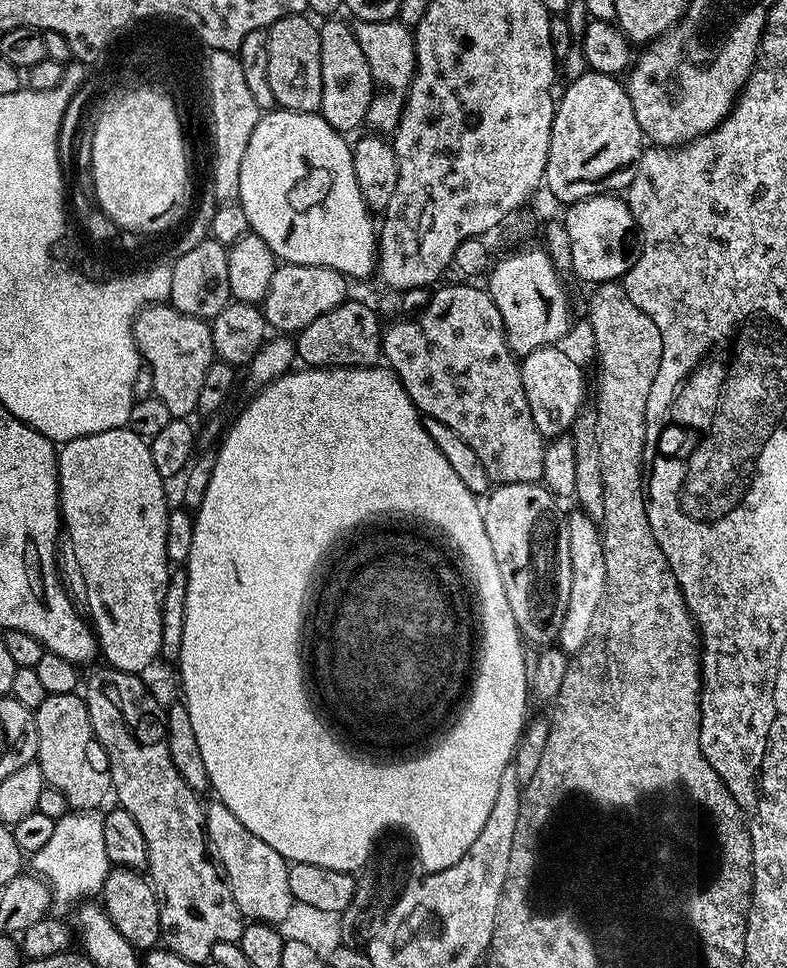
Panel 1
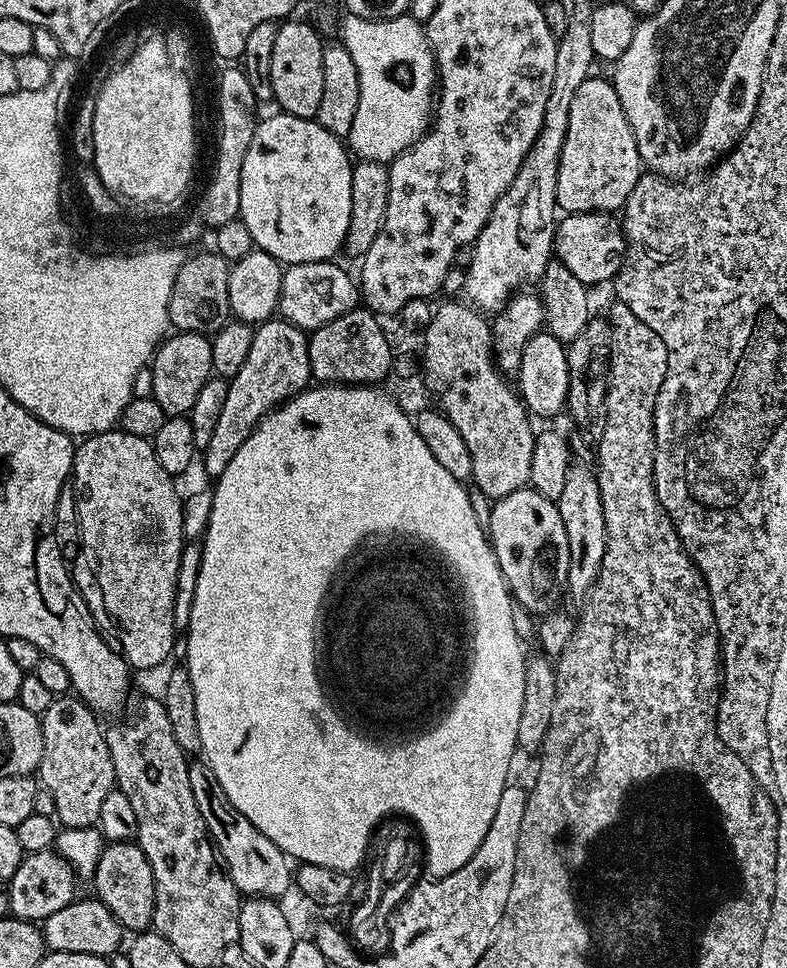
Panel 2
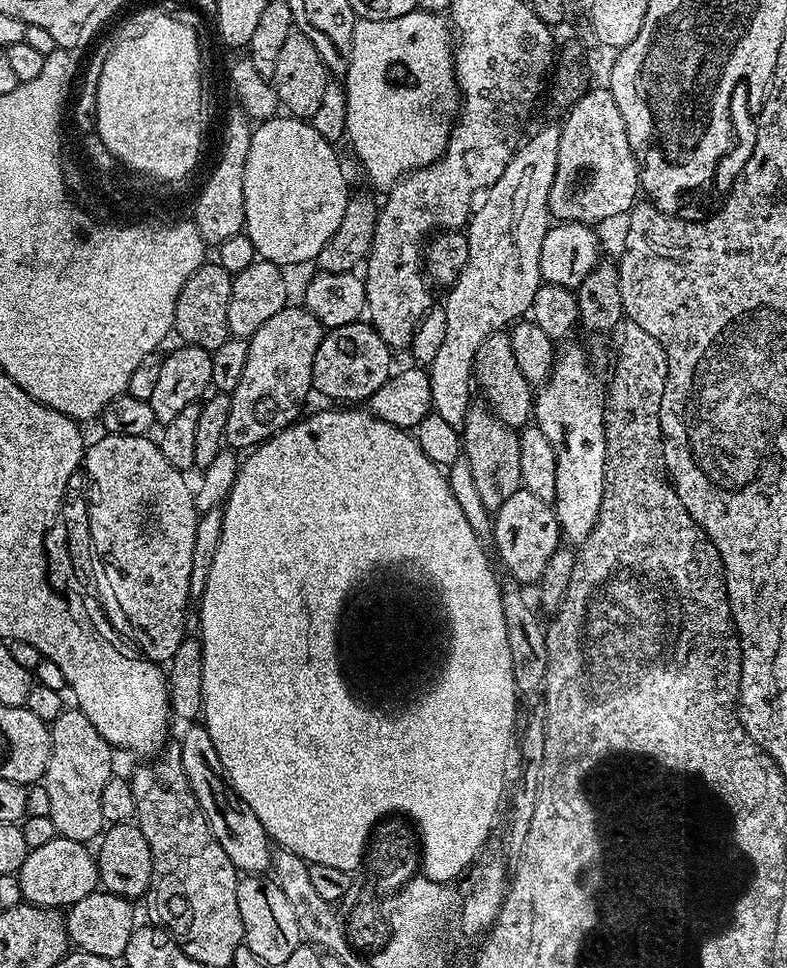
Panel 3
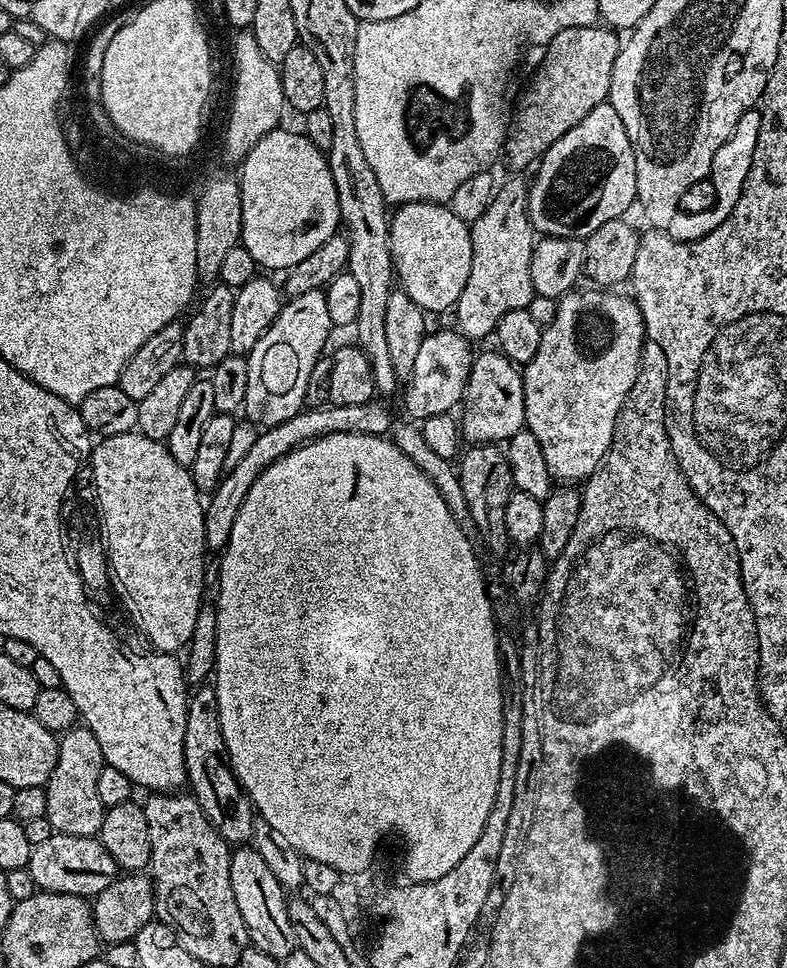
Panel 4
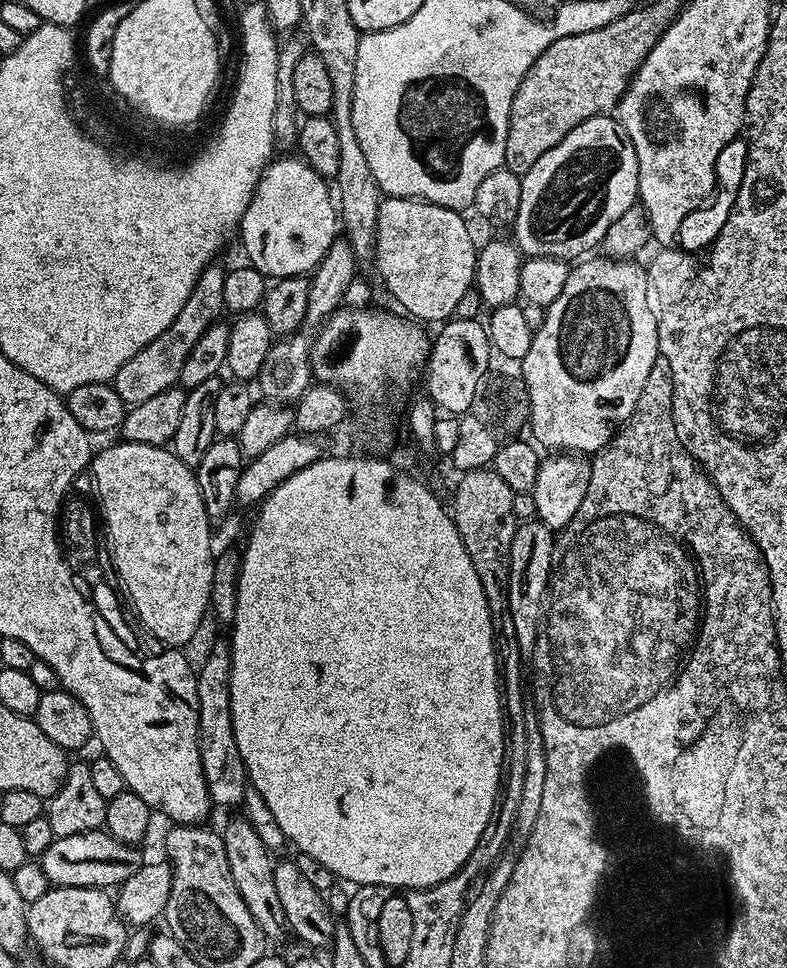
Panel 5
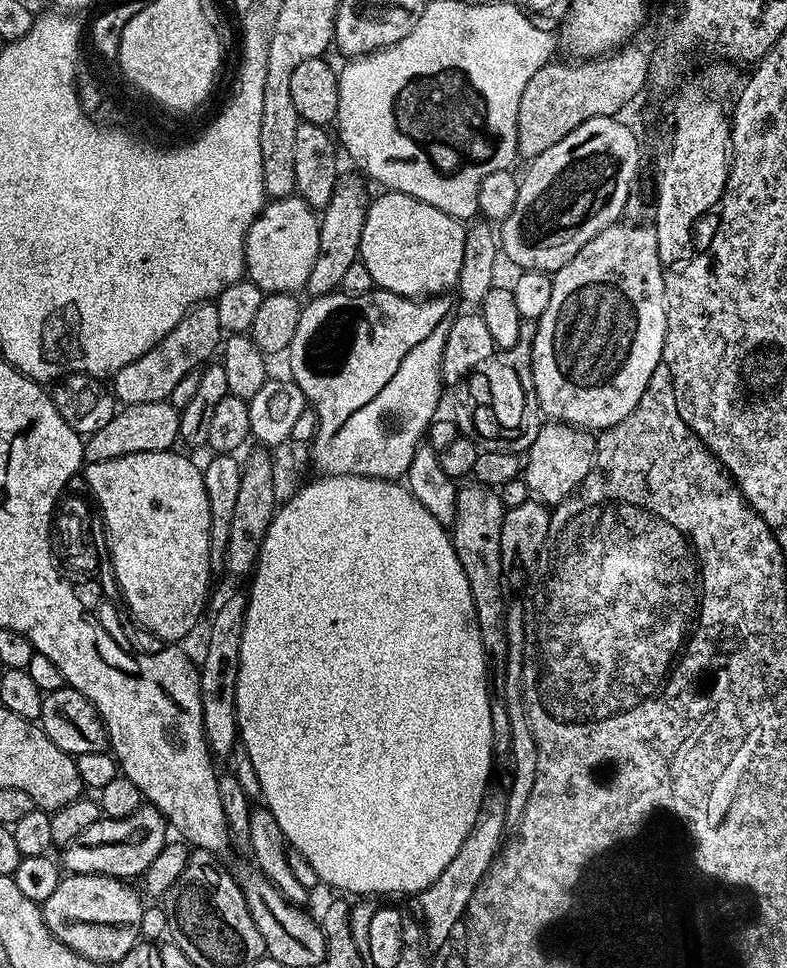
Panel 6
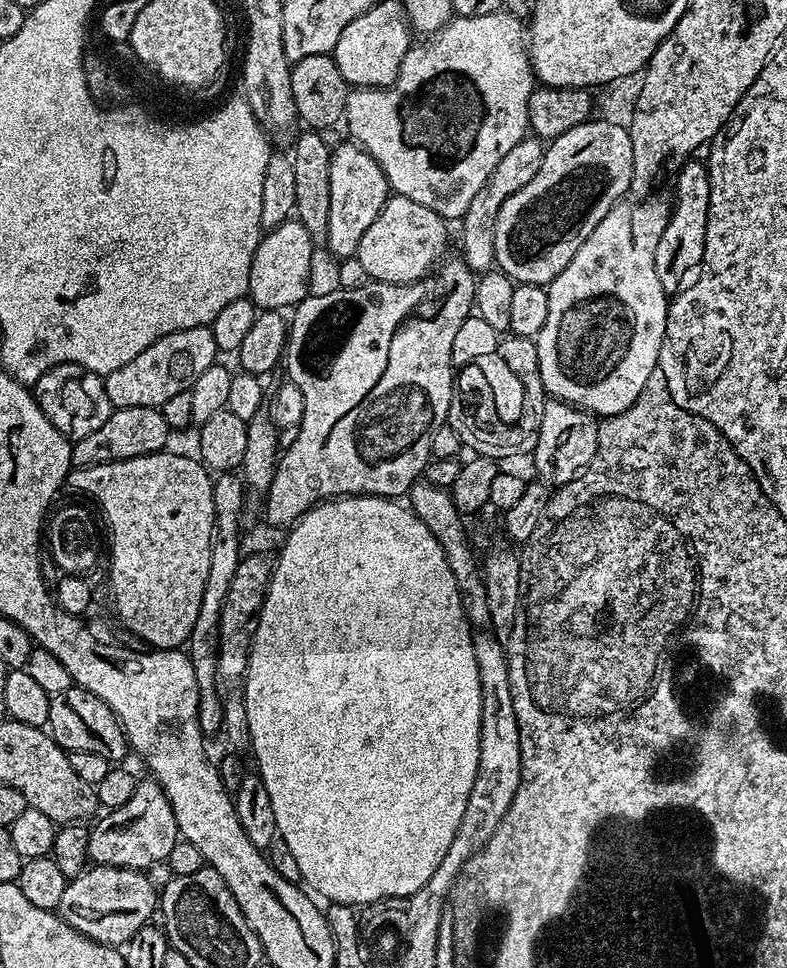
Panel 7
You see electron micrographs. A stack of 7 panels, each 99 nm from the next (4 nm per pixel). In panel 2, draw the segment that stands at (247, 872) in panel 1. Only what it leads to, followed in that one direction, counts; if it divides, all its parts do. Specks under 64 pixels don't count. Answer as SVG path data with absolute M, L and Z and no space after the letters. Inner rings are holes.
M207 762L199 763L189 763L190 790L194 790L198 814L202 814L202 822L206 822L208 834L216 845L228 877L245 897L280 897L294 884L294 868L289 857L277 844L270 842L270 838L266 838L266 834L262 834L262 830L258 830L258 826L254 826L254 822L242 814L242 810L234 810L234 802L226 798L222 782L214 778L214 770L210 770Z

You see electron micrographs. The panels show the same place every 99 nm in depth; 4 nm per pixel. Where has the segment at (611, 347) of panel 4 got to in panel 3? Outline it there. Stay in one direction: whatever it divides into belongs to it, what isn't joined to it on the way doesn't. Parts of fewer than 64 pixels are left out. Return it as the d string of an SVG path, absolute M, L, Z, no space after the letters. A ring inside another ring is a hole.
M580 348L561 351L552 363L552 373L534 396L534 424L550 438L554 458L558 458L556 521L569 545L583 544L598 522L604 497L606 434L604 405L606 392L588 365L588 356Z

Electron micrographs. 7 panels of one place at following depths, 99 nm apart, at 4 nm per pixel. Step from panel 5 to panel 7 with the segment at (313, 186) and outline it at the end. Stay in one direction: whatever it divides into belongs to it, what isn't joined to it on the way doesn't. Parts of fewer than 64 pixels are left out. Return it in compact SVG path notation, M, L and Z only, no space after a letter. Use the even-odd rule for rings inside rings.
M293 218L261 235L250 266L247 295L260 310L295 309L309 295L308 279L312 276L312 251L314 245L306 226Z

